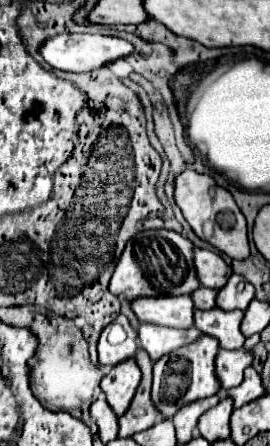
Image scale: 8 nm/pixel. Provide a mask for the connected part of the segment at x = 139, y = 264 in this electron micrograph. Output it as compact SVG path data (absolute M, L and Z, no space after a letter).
M144 230L128 240L110 280L112 294L124 294L130 302L138 296L180 296L198 288L192 242L174 230Z

